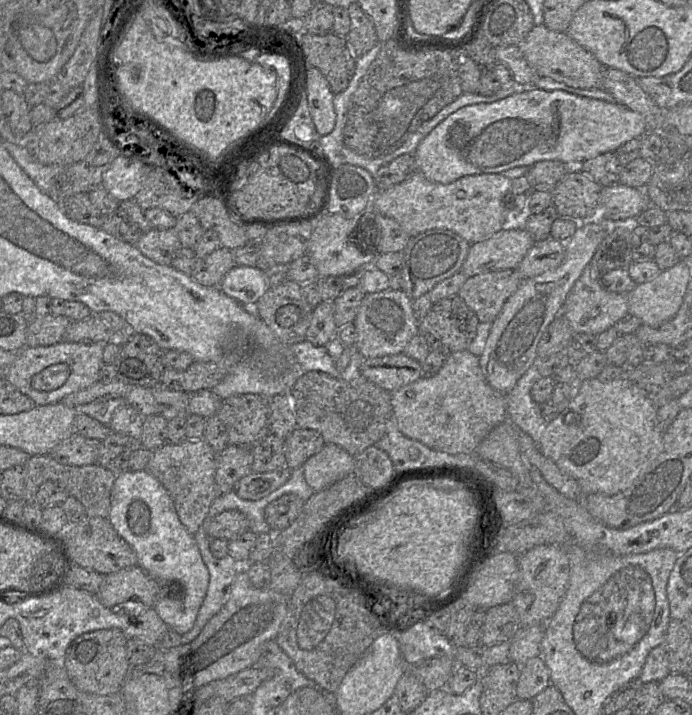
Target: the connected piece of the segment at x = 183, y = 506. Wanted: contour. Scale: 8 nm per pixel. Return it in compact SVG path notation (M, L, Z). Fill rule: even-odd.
M204 438L185 439L179 444L166 442L153 451L153 456L146 467L146 470L158 479L170 494L180 522L191 535L194 535L201 527L211 504L219 495L215 481L217 455Z

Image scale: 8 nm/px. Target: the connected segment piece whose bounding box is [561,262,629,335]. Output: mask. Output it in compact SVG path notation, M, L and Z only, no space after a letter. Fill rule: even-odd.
M591 262L585 267L583 273L568 293L561 311L573 333L592 335L598 335L614 326L628 313L626 294L606 290L600 283L600 275L597 268Z

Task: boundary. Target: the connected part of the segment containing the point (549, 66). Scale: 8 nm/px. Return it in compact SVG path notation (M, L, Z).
M543 24L535 25L518 47L539 77L547 77L573 88L603 89L605 67L567 33L552 31Z

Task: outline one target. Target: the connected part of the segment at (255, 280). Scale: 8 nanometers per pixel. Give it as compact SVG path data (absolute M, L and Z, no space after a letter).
M235 265L223 278L220 289L245 306L254 306L270 288L264 271Z

